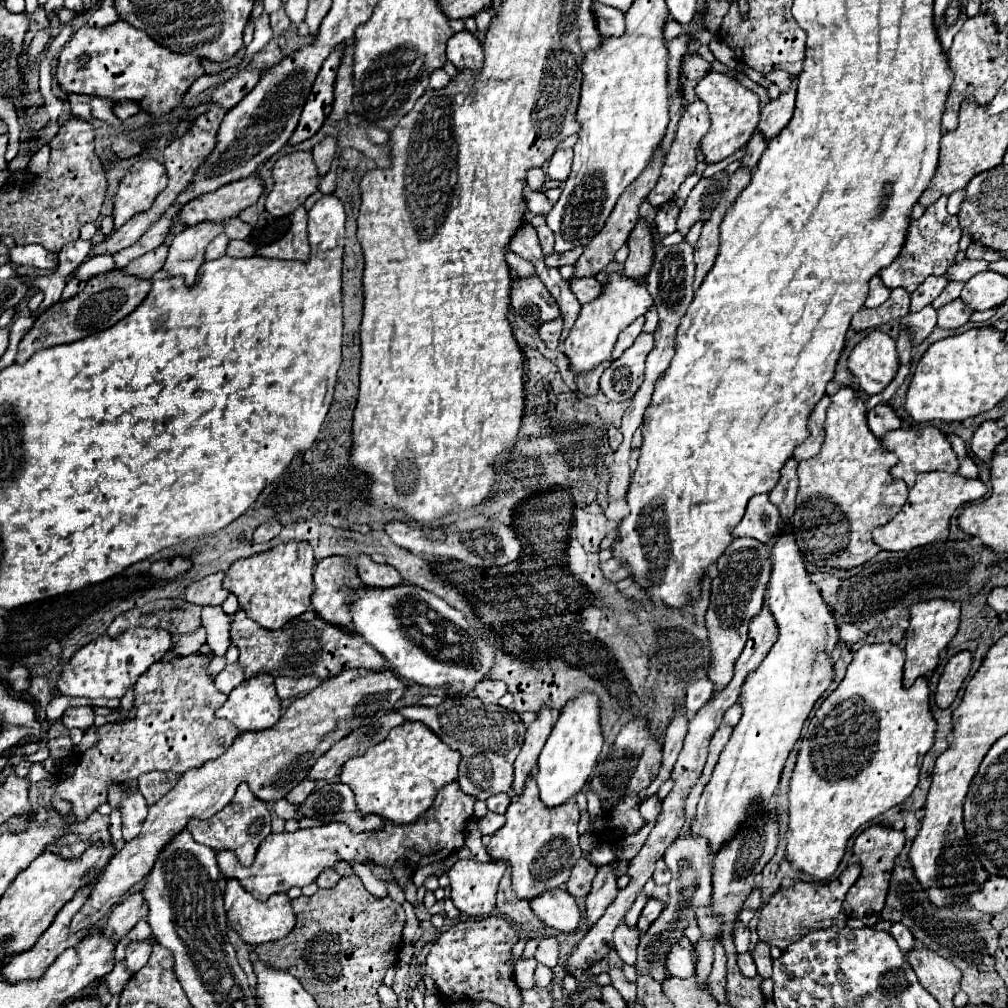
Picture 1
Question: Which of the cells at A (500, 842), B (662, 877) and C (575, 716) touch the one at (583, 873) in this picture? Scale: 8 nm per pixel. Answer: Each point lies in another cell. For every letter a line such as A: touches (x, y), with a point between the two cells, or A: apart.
A: touches (571, 869)
B: apart
C: apart

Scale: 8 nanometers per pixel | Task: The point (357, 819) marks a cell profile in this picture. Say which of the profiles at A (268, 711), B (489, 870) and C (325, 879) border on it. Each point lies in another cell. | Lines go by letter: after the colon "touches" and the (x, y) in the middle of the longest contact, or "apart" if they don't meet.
A: apart
B: apart
C: apart

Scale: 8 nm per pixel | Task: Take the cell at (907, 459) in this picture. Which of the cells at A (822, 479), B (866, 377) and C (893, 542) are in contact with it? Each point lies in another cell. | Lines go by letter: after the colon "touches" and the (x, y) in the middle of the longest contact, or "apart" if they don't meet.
A: touches (894, 465)
B: apart
C: touches (932, 471)

